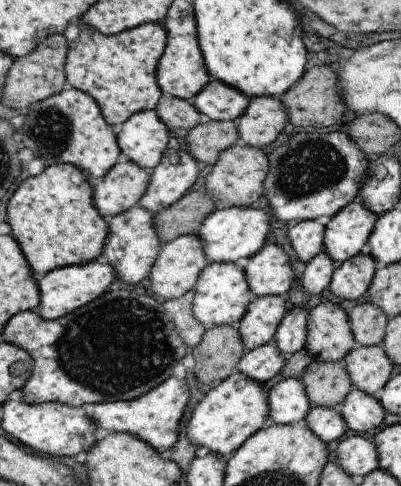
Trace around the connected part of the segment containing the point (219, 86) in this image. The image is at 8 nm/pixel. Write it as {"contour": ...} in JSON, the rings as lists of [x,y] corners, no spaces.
{"contour":[[[212,78],[192,102],[205,120],[236,122],[249,100],[238,89]]]}

